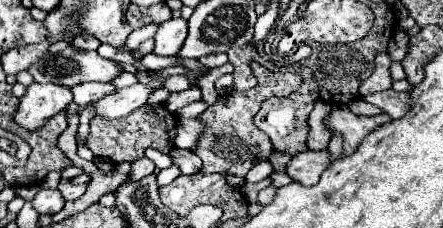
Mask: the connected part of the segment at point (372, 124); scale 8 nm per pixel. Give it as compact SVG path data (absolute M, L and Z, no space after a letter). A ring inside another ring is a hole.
M336 106L332 108L330 116L326 118L326 126L332 132L340 132L344 134L344 154L350 156L358 150L360 142L374 132L376 128L380 128L382 124L390 122L392 118L388 114L378 114L378 116L356 116L352 114L346 106Z

